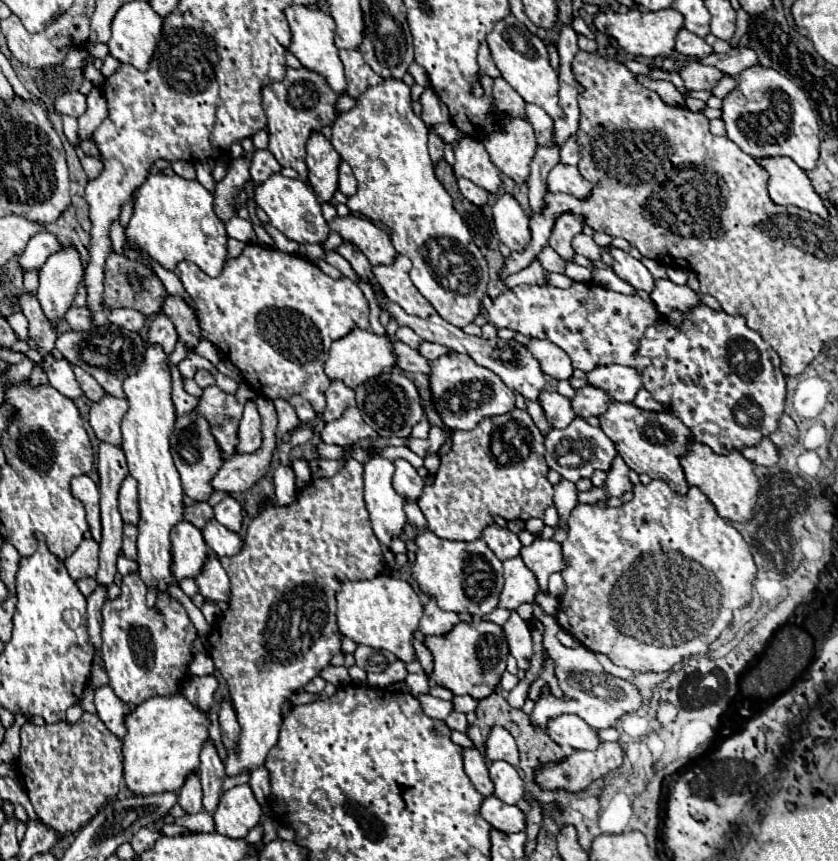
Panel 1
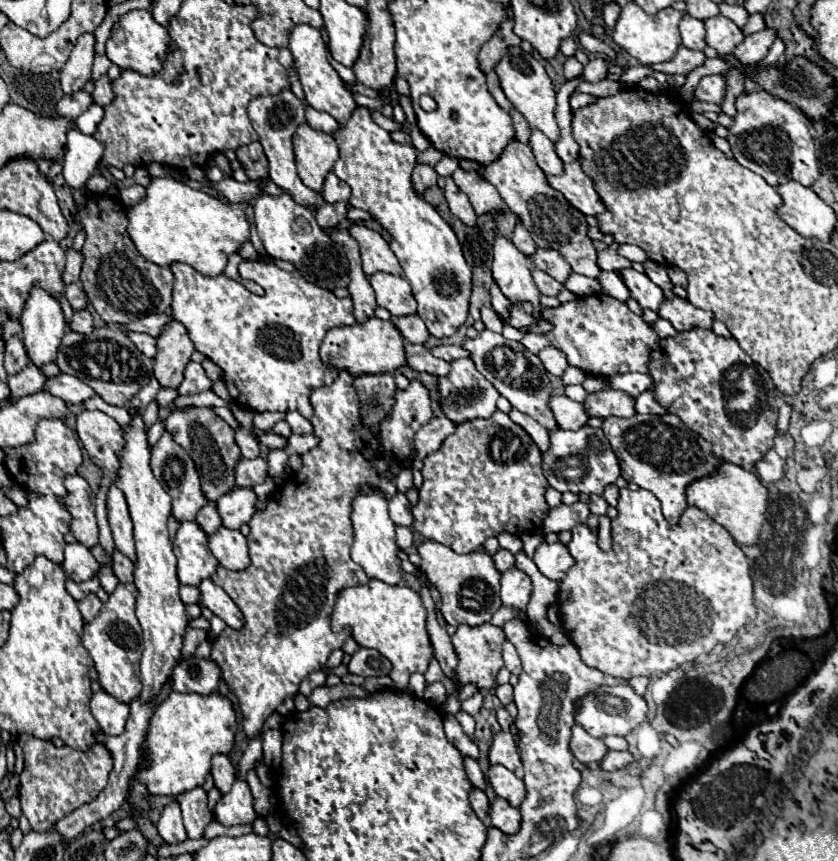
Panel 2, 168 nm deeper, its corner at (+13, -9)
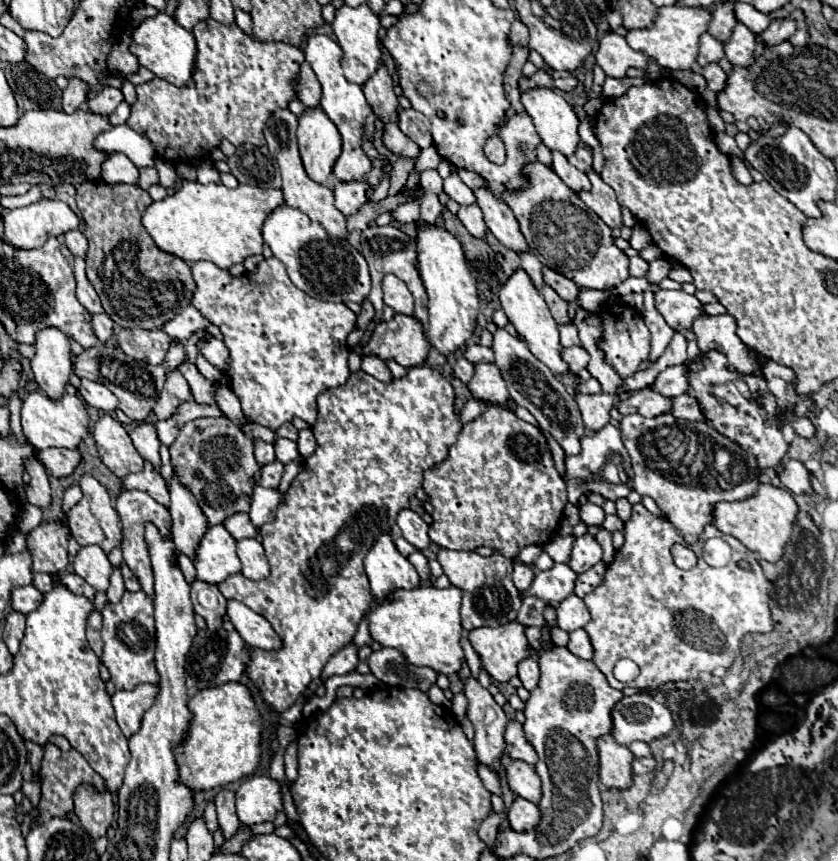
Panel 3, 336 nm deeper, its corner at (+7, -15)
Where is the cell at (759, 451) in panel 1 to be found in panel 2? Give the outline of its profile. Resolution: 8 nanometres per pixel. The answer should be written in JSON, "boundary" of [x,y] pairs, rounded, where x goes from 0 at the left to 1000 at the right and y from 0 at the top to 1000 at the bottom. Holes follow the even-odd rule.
{"boundary":[[[916,523],[905,537],[902,537],[902,548],[907,557],[912,560],[926,560],[936,553],[936,534],[924,525]]]}

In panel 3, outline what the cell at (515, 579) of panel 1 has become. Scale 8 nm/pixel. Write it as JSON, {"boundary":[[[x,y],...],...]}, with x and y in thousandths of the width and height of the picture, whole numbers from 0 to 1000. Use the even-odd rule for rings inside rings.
{"boundary":[[[661,655],[661,660],[652,664],[640,664],[637,678],[623,688],[623,692],[642,692],[656,702],[668,702],[685,688],[685,676],[690,664],[685,664],[678,655]]]}

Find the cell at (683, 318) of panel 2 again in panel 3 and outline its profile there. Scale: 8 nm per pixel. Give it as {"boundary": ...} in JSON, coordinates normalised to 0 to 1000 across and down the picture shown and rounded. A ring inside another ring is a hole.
{"boundary":[[[871,365],[833,369],[826,383],[840,411],[857,407],[869,416],[869,425],[874,430],[883,434],[909,434],[909,425],[905,420],[907,411],[881,393],[878,372]]]}

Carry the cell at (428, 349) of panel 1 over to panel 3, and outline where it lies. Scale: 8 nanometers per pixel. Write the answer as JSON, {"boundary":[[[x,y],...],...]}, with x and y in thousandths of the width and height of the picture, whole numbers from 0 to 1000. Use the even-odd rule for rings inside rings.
{"boundary":[[[573,400],[558,402],[556,409],[554,409],[554,413],[556,413],[561,420],[566,420],[566,423],[570,423],[570,420],[589,420],[589,409],[587,409],[587,404],[573,402]]]}

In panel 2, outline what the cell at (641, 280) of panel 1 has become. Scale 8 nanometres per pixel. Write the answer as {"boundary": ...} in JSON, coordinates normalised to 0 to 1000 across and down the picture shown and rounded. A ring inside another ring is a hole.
{"boundary":[[[745,311],[740,314],[740,325],[747,330],[747,334],[752,337],[752,344],[766,355],[766,358],[776,358],[776,360],[785,360],[788,353],[792,351],[792,341],[790,337],[771,321],[759,316],[757,311]]]}

